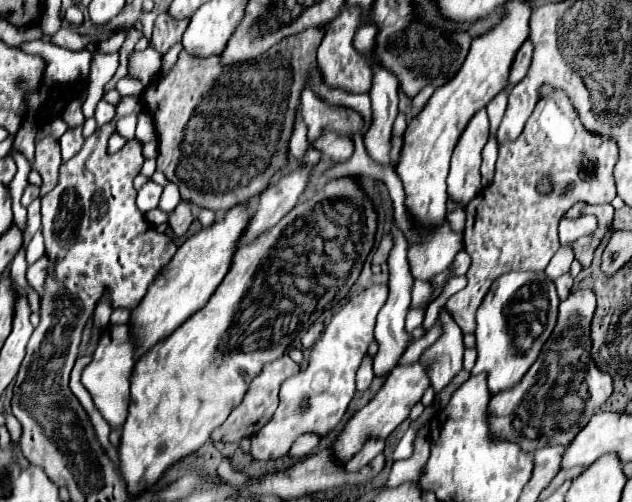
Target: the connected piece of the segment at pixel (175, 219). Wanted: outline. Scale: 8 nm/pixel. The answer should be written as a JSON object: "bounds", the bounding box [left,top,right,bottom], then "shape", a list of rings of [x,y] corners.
{"bounds":[169,202,193,238],"shape":[[[179,202],[179,206],[175,208],[175,212],[169,216],[169,226],[175,234],[175,238],[183,238],[193,222],[193,212],[191,212],[191,204],[187,202]]]}

